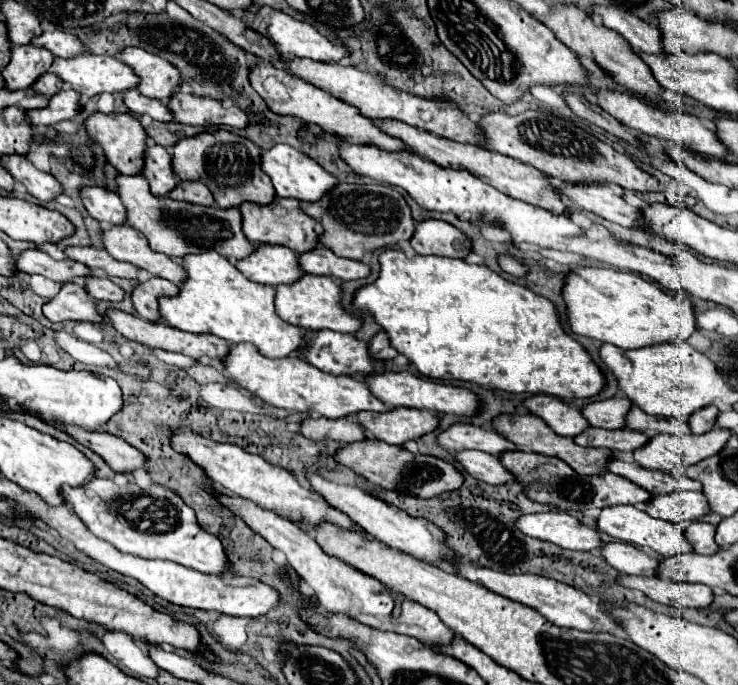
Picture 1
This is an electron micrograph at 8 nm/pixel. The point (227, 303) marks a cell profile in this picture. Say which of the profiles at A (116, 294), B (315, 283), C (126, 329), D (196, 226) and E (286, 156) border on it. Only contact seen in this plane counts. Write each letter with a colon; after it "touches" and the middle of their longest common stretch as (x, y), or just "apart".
A: apart
B: touches (281, 317)
C: touches (196, 334)
D: touches (206, 251)
E: apart

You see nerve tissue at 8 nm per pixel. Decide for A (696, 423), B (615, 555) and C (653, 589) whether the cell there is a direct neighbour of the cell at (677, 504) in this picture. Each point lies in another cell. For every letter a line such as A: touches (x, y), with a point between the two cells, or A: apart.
A: apart
B: apart
C: apart

